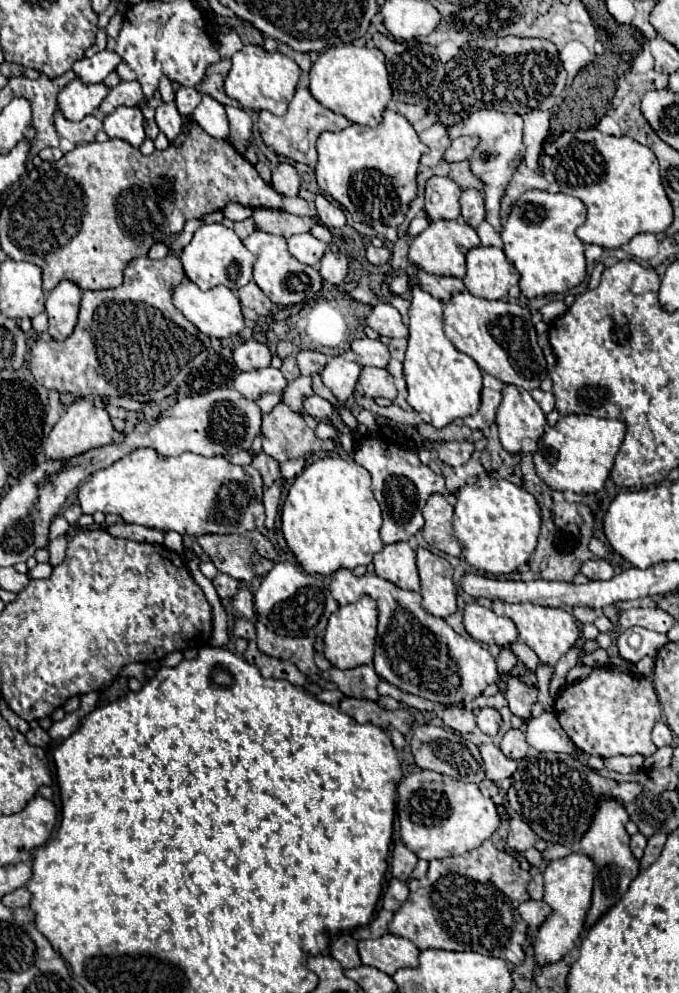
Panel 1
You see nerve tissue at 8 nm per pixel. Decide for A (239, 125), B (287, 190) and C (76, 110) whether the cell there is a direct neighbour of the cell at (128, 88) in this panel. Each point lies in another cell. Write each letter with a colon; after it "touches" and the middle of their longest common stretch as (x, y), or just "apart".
A: apart
B: apart
C: touches (102, 100)

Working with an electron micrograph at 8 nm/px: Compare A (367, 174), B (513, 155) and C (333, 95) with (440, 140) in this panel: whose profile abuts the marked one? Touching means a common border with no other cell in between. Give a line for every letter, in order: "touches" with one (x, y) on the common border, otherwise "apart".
A: touches (424, 152)
B: touches (447, 133)
C: apart

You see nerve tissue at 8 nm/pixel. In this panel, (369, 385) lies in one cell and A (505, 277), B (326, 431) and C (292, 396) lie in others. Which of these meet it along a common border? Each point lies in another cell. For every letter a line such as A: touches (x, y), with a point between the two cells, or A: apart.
A: apart
B: apart
C: apart

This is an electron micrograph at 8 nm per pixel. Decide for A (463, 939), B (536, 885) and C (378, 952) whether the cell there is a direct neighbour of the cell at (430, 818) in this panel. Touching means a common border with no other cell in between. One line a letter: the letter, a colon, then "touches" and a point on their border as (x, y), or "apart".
A: touches (460, 854)
B: apart
C: apart

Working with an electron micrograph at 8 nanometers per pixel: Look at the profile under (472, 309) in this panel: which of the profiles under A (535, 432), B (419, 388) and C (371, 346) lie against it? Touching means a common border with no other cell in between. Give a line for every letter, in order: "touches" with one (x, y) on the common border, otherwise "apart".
A: touches (519, 386)
B: touches (455, 345)
C: apart

